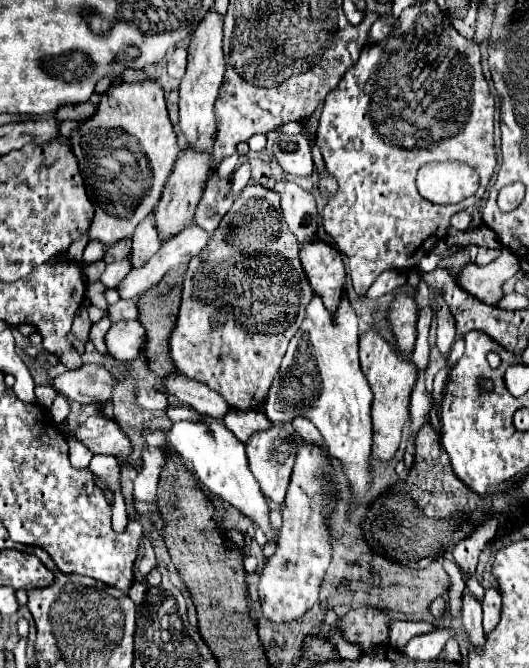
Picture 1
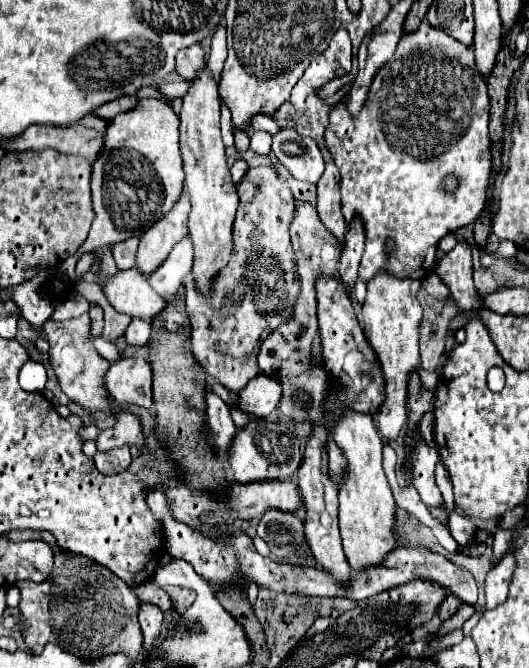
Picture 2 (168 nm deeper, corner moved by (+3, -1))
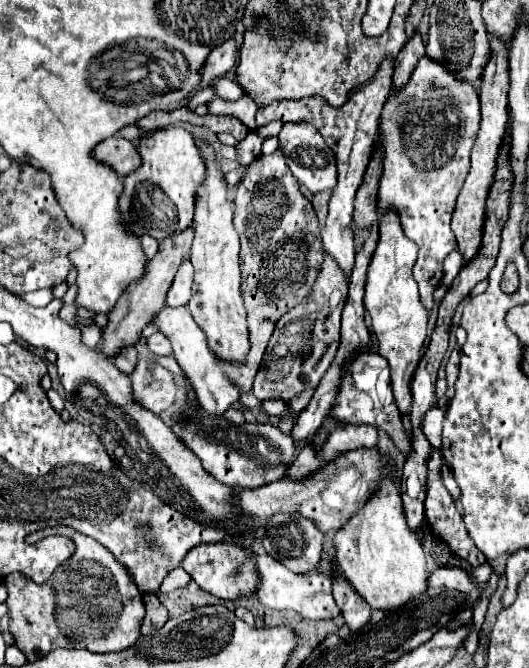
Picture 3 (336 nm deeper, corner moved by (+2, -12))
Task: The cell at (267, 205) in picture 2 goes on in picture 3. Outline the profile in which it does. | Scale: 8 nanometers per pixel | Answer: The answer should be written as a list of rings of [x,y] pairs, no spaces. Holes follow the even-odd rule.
[[[280,150],[272,156],[256,158],[246,168],[246,174],[236,188],[234,220],[238,220],[238,234],[242,242],[240,290],[248,318],[250,352],[238,370],[226,366],[226,374],[240,392],[250,392],[276,320],[308,296],[310,284],[320,272],[322,238],[312,204],[300,194],[298,180],[290,174]]]

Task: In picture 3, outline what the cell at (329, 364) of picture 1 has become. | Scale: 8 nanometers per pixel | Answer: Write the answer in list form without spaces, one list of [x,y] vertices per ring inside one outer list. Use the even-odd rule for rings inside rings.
[[[384,476],[368,504],[336,532],[336,560],[358,594],[378,610],[396,610],[426,590],[426,558],[422,546],[404,520],[398,486]]]

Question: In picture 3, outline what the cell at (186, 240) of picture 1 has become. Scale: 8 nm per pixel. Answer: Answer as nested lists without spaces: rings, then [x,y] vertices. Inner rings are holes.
[[[184,260],[174,276],[174,282],[166,296],[166,306],[184,306],[188,304],[192,296],[192,264],[190,260]]]

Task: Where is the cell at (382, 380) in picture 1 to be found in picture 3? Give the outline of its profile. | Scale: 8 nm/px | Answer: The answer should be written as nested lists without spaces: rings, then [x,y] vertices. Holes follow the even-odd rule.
[[[386,212],[380,218],[380,238],[368,266],[364,306],[372,316],[372,332],[378,344],[378,354],[386,356],[390,364],[394,400],[402,416],[408,416],[410,412],[410,380],[422,356],[420,350],[426,338],[428,322],[428,310],[422,306],[418,296],[418,284],[412,278],[412,266],[416,262],[416,256],[418,248],[412,240],[404,236],[396,212]]]

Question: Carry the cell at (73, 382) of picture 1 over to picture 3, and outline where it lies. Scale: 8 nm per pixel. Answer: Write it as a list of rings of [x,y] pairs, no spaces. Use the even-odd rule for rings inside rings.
[[[140,358],[134,372],[130,374],[130,380],[132,396],[142,408],[160,414],[172,406],[176,394],[174,378],[166,368],[154,364],[152,358]]]

